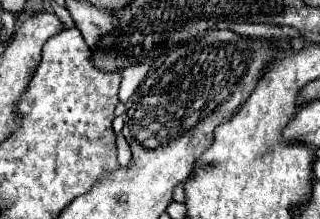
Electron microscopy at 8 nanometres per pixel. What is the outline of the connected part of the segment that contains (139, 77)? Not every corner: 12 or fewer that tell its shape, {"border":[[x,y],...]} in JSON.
{"border":[[149,63],[123,69],[119,99],[123,103],[145,79]]}

